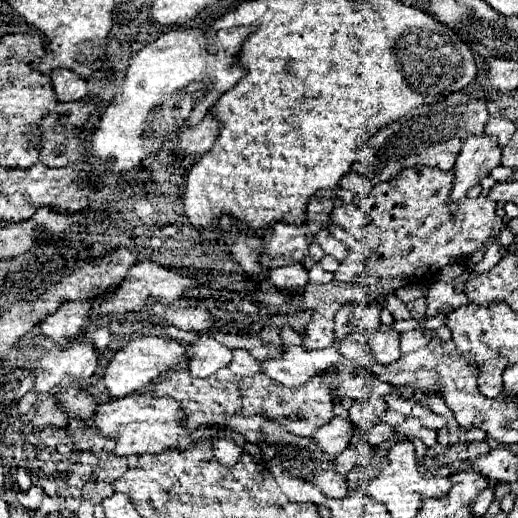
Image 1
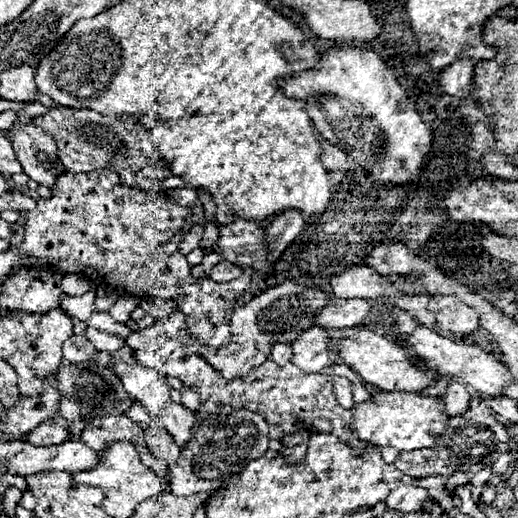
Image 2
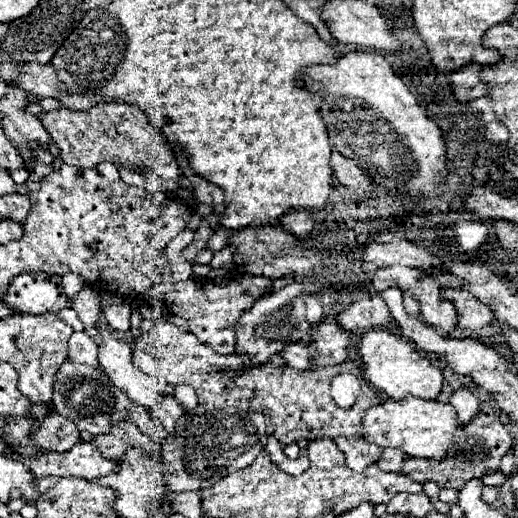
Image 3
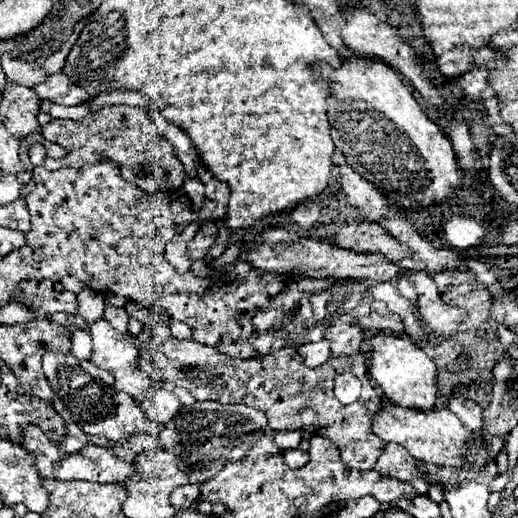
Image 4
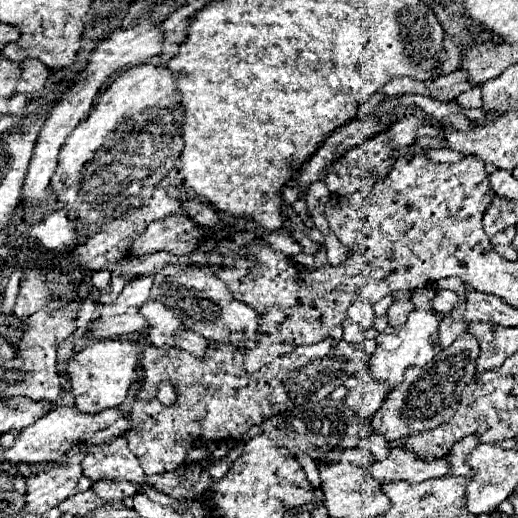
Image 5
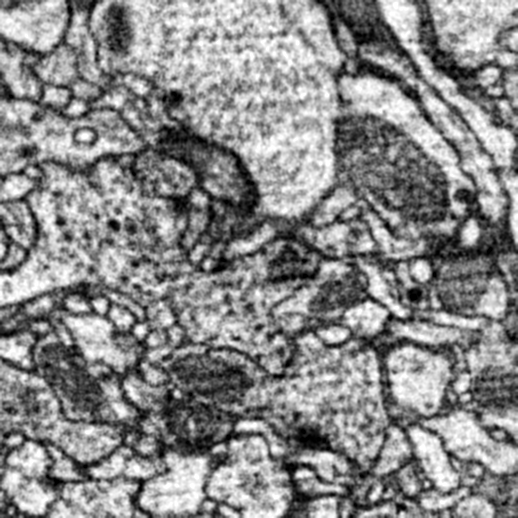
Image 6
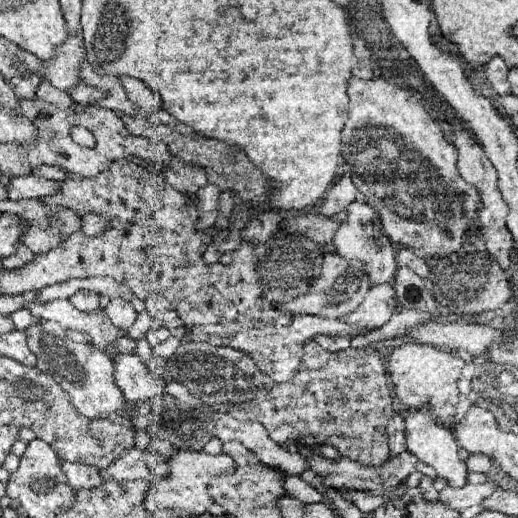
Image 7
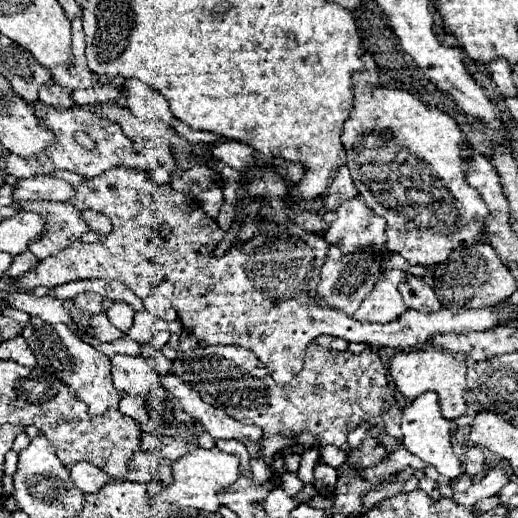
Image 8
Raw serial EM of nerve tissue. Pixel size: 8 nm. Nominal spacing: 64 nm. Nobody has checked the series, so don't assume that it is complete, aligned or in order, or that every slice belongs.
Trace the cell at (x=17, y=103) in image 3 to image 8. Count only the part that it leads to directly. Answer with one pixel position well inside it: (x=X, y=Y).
(x=24, y=74)

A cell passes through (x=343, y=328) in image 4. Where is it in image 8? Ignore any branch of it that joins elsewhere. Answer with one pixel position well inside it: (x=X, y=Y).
(x=385, y=303)

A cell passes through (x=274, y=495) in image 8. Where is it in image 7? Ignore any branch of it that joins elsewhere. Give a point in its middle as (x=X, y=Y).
(x=292, y=510)

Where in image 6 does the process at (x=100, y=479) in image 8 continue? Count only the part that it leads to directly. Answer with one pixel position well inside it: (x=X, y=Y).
(x=65, y=471)

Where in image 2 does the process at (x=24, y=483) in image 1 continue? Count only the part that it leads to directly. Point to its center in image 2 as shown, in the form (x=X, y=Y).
(x=507, y=462)

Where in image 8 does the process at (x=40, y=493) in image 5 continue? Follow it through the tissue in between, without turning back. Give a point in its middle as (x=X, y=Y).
(x=426, y=433)

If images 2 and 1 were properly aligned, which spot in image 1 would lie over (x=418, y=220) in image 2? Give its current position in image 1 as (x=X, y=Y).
(x=92, y=216)

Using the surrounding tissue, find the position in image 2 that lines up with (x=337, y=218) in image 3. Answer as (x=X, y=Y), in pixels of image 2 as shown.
(x=333, y=217)

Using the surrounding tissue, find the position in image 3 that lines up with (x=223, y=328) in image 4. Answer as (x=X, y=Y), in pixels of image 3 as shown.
(x=222, y=325)

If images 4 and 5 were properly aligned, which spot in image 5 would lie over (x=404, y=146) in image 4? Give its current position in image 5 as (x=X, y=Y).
(x=112, y=146)

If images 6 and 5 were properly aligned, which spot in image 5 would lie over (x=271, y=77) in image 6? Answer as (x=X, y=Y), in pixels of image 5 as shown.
(x=243, y=81)

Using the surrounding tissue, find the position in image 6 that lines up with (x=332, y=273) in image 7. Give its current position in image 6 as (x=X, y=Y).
(x=333, y=274)

